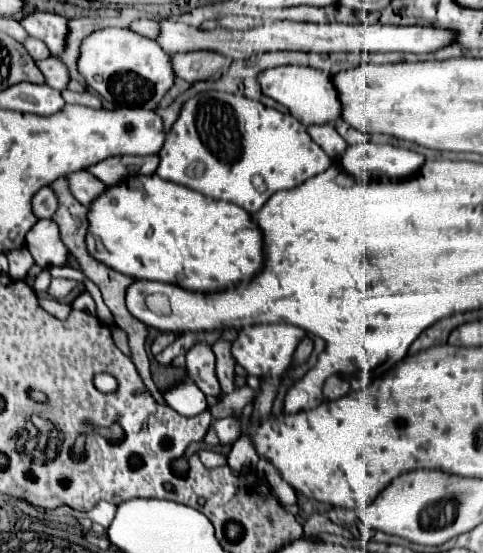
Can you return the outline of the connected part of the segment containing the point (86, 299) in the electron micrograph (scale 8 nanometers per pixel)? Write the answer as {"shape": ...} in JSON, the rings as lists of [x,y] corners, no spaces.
{"shape":[[[87,291],[83,292],[71,306],[73,306],[75,310],[85,310],[85,312],[89,312],[89,314],[96,315],[95,302]]]}

